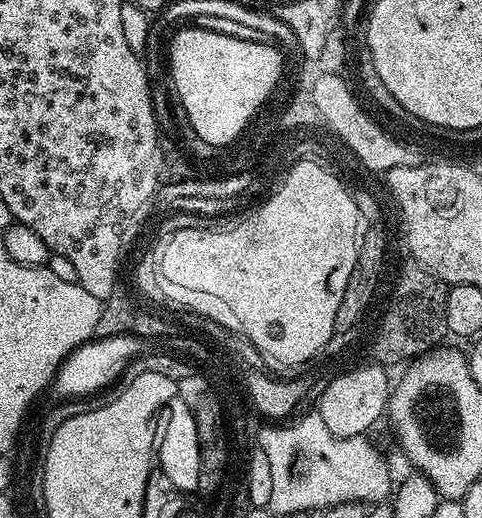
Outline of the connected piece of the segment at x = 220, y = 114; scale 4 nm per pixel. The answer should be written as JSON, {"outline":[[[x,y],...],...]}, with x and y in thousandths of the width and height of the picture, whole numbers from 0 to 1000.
{"outline":[[[378,58],[353,89],[349,139],[361,149],[361,174],[378,195],[378,212],[394,243],[436,282],[467,286],[492,274],[506,257],[504,234],[533,197],[544,201],[544,181],[556,181],[560,164],[577,158],[585,143],[585,97],[575,87],[519,81],[440,58]]]}

